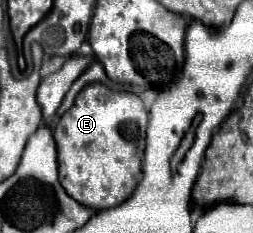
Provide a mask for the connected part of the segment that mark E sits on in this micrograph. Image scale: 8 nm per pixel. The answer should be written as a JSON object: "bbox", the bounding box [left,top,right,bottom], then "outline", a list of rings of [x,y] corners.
{"bbox":[53,83,149,209],"outline":[[[103,83],[83,87],[73,107],[53,129],[57,143],[59,181],[65,191],[93,209],[111,209],[123,203],[137,185],[145,149],[145,129],[149,115],[135,93],[113,91]]]}

